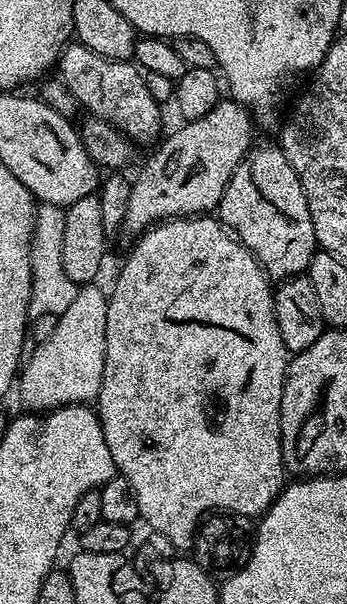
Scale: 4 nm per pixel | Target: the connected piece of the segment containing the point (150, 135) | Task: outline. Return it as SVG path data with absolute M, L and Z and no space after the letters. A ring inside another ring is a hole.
M69 43L60 54L58 76L91 116L110 122L129 141L155 142L161 136L161 102L150 95L144 82L145 74L132 61L107 61L82 44Z

